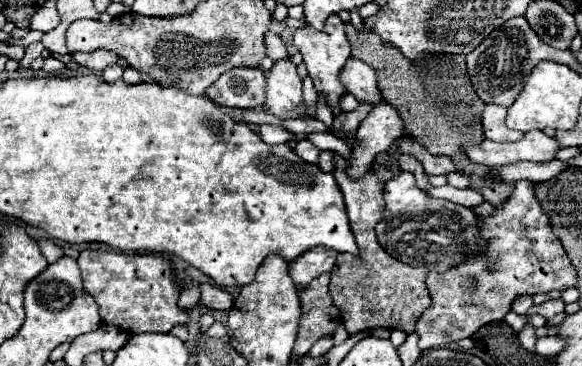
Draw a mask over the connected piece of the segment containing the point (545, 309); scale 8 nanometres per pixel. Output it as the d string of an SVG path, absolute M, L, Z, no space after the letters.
M561 299L557 300L549 300L540 305L536 305L531 307L529 311L527 311L526 315L535 315L539 314L545 317L547 320L553 318L553 316L565 311L565 303Z

